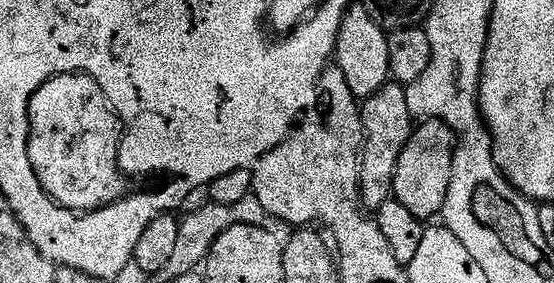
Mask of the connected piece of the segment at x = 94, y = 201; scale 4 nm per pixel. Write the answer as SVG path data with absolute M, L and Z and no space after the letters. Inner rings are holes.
M71 72L50 78L33 94L27 114L30 126L29 160L41 187L54 202L66 207L87 207L92 211L121 201L127 195L128 180L118 162L119 142L124 128L93 77L84 72Z

